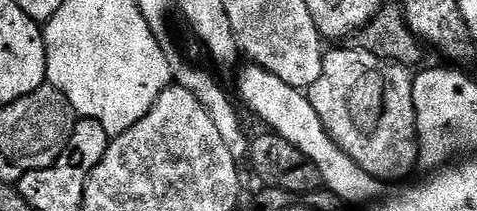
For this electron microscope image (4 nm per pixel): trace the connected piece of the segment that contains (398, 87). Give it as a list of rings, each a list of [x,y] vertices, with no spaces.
[[[354,48],[328,49],[323,56],[323,71],[311,86],[309,97],[331,139],[367,174],[380,180],[391,180],[387,178],[405,177],[411,169],[416,169],[419,161],[412,81],[412,71],[406,66],[399,66],[396,62],[386,62],[369,52]]]

